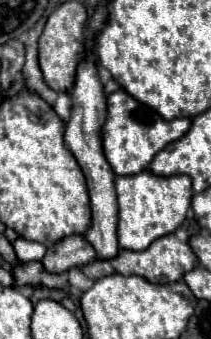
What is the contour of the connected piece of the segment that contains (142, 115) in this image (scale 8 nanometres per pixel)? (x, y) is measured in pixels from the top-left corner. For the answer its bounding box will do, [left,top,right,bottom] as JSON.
[103,89,191,175]

